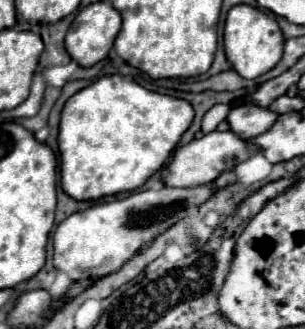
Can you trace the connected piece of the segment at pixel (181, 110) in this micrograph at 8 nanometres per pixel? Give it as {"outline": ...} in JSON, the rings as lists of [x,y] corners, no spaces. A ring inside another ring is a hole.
{"outline":[[[103,76],[91,86],[73,94],[59,124],[59,152],[61,152],[61,186],[75,200],[97,200],[119,192],[133,192],[141,188],[171,158],[181,136],[193,122],[193,106],[187,100],[169,94],[151,92],[127,76]]]}

